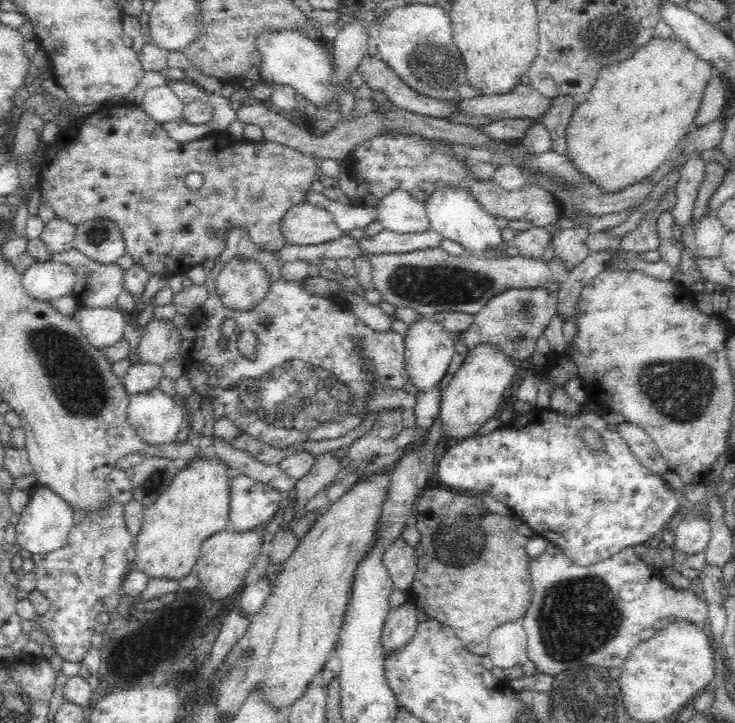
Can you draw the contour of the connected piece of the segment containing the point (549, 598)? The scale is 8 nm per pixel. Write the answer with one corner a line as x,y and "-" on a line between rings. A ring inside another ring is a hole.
549,542
540,556
529,561
529,577
531,578
532,599
530,608
526,610
524,618
522,618
523,626
527,633
527,660
530,660
532,664
534,664
534,667
538,669
538,673
552,675
553,678
568,669
578,669
582,666
590,666
592,664
604,666
608,670
612,668
621,669
622,666
624,666
628,653
640,644
640,633
647,628
651,628
659,619
675,616
676,620
692,622
692,625
695,625
698,630
704,630
707,625
708,608
704,599
698,597
692,589
678,590
666,584
666,582
657,575
657,570
647,565
641,555
636,554
634,547
626,547
620,552
609,556
607,559
595,562
590,566
580,566
578,563
568,558
559,547

